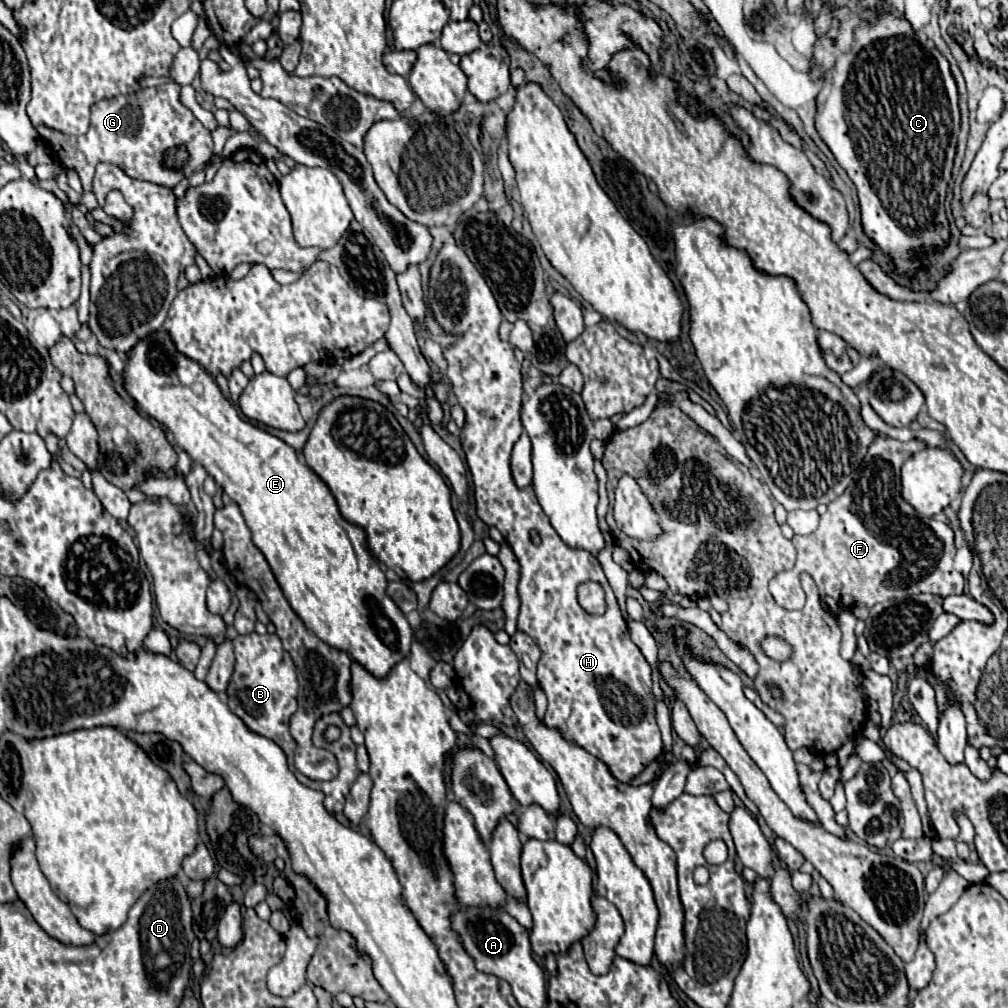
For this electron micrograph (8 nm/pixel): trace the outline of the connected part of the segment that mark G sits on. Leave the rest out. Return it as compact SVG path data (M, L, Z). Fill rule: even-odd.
M173 81L151 87L151 89L141 89L135 95L119 95L119 97L103 99L103 101L95 103L91 107L91 127L89 127L87 135L83 135L83 137L69 137L69 135L55 131L55 129L45 127L45 125L39 125L37 133L41 135L41 141L47 145L49 153L53 157L57 157L61 165L71 167L79 173L79 179L83 183L83 191L91 191L91 179L93 179L93 173L95 173L95 163L99 163L99 161L115 163L117 167L121 167L131 177L149 179L155 185L163 185L163 187L173 190L180 183L180 178L184 176L184 173L189 173L189 171L187 171L187 167L185 167L183 173L165 168L163 165L163 151L165 149L169 149L173 145L185 145L187 151L189 151L189 163L201 163L201 169L205 169L211 163L211 157L213 157L211 131L207 127L203 127L201 121L197 121L193 117L193 113L179 103L177 83L173 83Z

